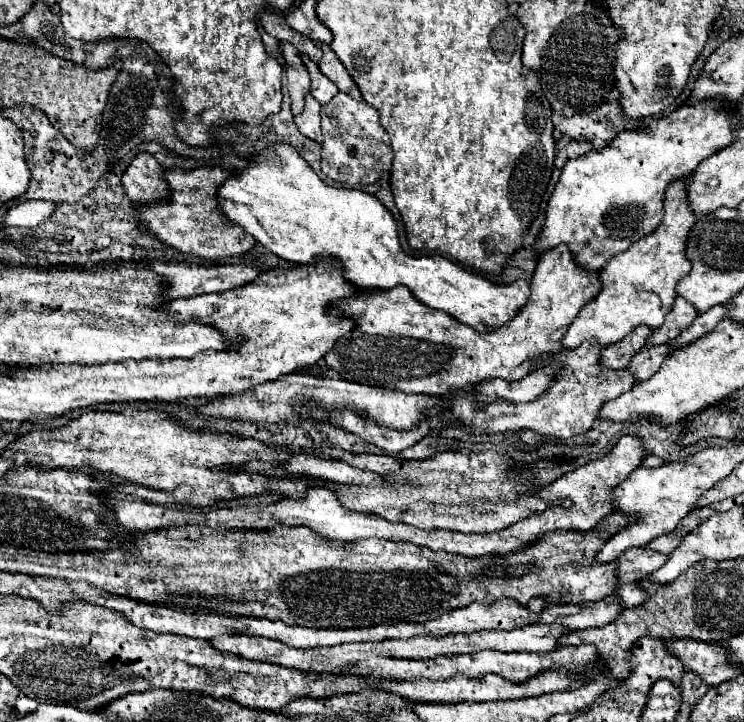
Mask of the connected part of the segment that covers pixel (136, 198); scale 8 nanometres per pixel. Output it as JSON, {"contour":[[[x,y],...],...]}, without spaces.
{"contour":[[[139,153],[123,173],[123,187],[133,203],[153,205],[169,199],[163,167],[149,153]]]}

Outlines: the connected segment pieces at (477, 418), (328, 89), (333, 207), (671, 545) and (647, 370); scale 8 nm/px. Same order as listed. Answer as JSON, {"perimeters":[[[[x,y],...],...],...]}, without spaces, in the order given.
{"perimeters":[[[[593,339],[577,349],[565,349],[557,355],[549,355],[541,359],[539,367],[551,365],[553,361],[563,363],[563,371],[559,377],[551,383],[547,393],[543,393],[533,403],[493,403],[491,407],[485,407],[483,411],[475,409],[475,403],[467,397],[451,399],[451,411],[455,417],[455,425],[463,427],[473,433],[501,433],[501,431],[519,431],[519,429],[531,429],[541,435],[555,435],[559,439],[567,439],[573,435],[581,435],[593,429],[595,421],[599,419],[599,409],[619,397],[621,393],[627,393],[637,379],[629,371],[615,371],[601,367],[601,345]]],[[[301,55],[301,59],[303,59],[303,63],[305,63],[305,67],[307,67],[309,75],[311,75],[311,95],[313,95],[321,105],[329,103],[329,101],[339,93],[339,89],[335,87],[335,83],[331,83],[331,81],[319,71],[317,63],[313,63],[307,55]]],[[[285,143],[269,145],[257,157],[253,157],[253,163],[247,169],[229,177],[219,187],[219,205],[229,221],[243,227],[265,249],[269,249],[271,253],[279,255],[289,263],[309,265],[309,263],[315,263],[317,257],[323,257],[325,261],[327,259],[341,261],[343,277],[355,287],[367,291],[367,289],[391,289],[397,285],[405,285],[419,303],[431,309],[445,311],[457,321],[473,327],[475,331],[495,331],[507,325],[519,313],[519,309],[527,303],[531,293],[529,283],[521,279],[511,285],[495,285],[481,275],[461,269],[459,265],[451,263],[445,257],[415,259],[405,255],[397,237],[395,219],[375,195],[369,195],[359,189],[329,187],[315,175],[315,171],[307,165],[307,161],[301,155]]],[[[685,519],[681,521],[681,525],[677,527],[677,531],[673,533],[673,535],[661,535],[659,539],[653,539],[647,547],[651,549],[651,551],[659,551],[659,553],[671,553],[679,543],[681,543],[681,539],[683,539],[683,535],[685,535]]],[[[669,343],[665,345],[655,345],[655,347],[645,347],[643,351],[639,351],[631,363],[629,363],[629,371],[639,379],[639,381],[645,381],[649,377],[653,377],[661,363],[665,361],[665,357],[671,353],[671,347]]]]}

